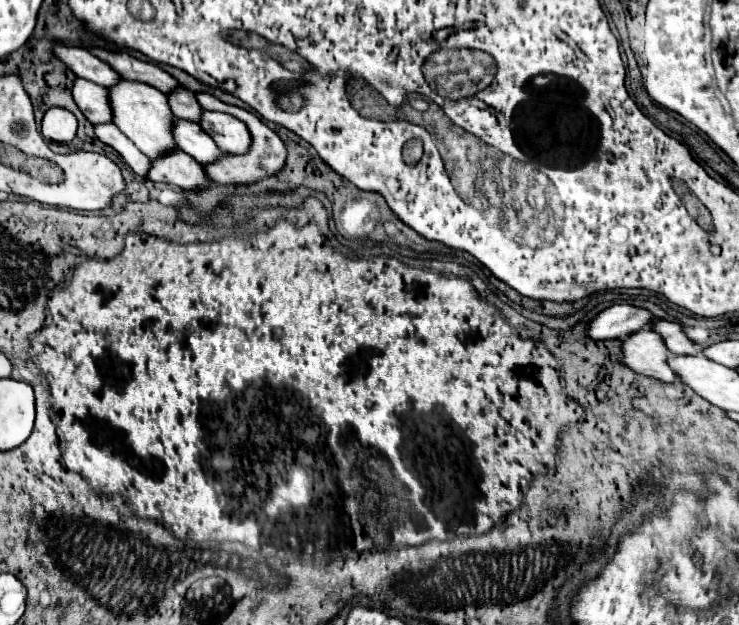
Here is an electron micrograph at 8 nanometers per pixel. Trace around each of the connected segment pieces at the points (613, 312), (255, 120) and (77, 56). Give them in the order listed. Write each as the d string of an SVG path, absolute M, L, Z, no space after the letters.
M616 304L600 312L590 322L588 336L594 340L622 338L630 336L630 332L640 332L642 328L650 328L654 320L656 316L644 308L636 308L630 304Z
M196 94L198 102L202 104L204 110L212 110L212 112L226 112L238 120L242 120L248 128L250 128L250 134L252 134L252 148L248 154L242 154L242 156L232 156L232 154L226 154L220 162L216 164L208 164L204 166L204 170L208 172L208 176L222 184L222 186L250 186L254 182L260 182L260 180L266 180L270 176L278 176L278 172L282 170L282 166L286 164L286 148L284 148L284 142L278 138L278 134L274 134L256 114L244 110L244 108L238 108L238 106L230 106L230 104L224 104L220 102L218 98L214 98L212 94Z
M58 46L58 48L54 48L54 52L72 72L76 72L76 76L90 80L98 86L112 88L120 80L120 74L114 68L110 68L110 64L94 58L88 50Z

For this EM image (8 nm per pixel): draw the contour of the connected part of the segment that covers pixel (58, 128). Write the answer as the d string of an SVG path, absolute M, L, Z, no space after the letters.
M50 108L42 120L42 136L56 144L70 144L76 136L78 122L72 112L64 108Z

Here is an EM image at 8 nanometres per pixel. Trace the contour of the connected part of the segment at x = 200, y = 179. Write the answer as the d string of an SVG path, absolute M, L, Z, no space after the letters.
M174 150L158 160L152 160L148 178L154 182L178 186L186 192L210 188L210 178L202 172L202 164L198 164L192 156L186 156L182 150Z

